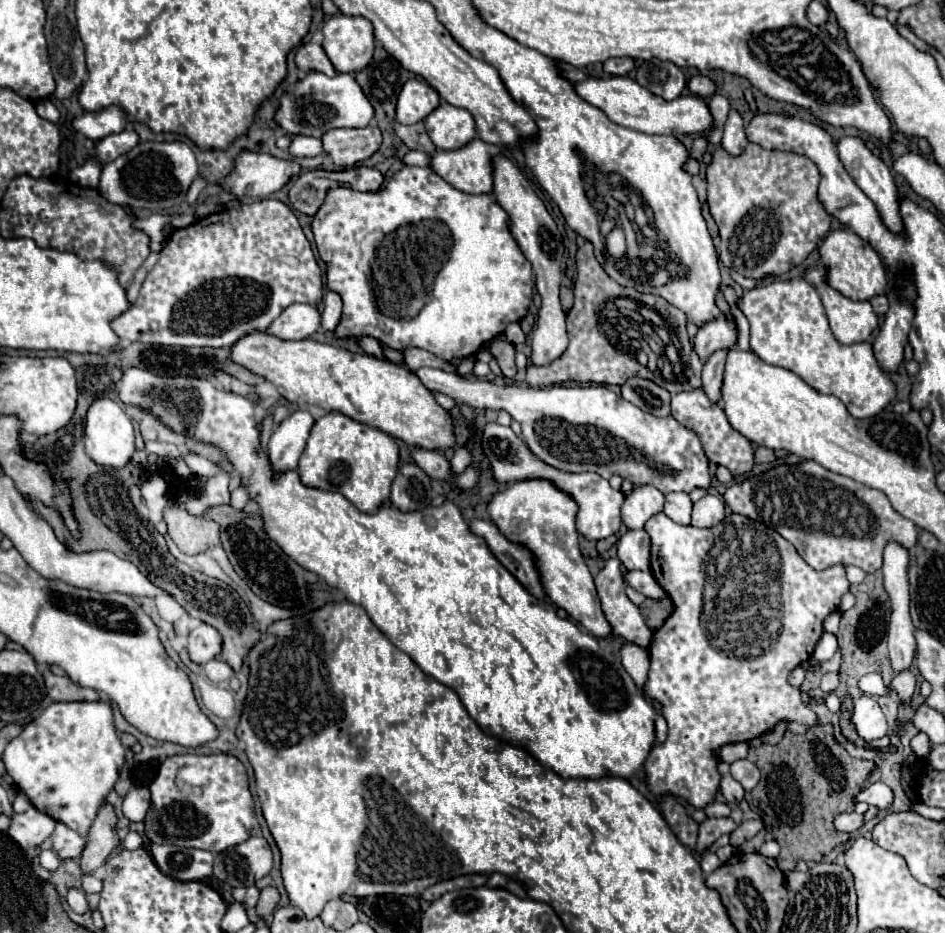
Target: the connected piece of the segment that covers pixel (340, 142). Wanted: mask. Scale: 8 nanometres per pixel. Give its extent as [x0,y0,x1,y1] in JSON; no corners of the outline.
[323,126,381,168]

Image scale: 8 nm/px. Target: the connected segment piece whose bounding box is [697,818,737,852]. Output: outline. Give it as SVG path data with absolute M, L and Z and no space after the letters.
M707 818L701 826L699 826L699 840L697 840L697 848L703 852L709 844L713 844L719 836L723 834L731 834L737 828L737 822L733 818Z

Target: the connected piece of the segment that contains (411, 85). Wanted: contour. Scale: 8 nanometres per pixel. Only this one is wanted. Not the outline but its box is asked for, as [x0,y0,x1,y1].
[397,80,441,124]

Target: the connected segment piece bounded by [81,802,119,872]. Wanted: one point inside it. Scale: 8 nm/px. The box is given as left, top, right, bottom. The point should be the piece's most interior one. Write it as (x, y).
(102, 838)

